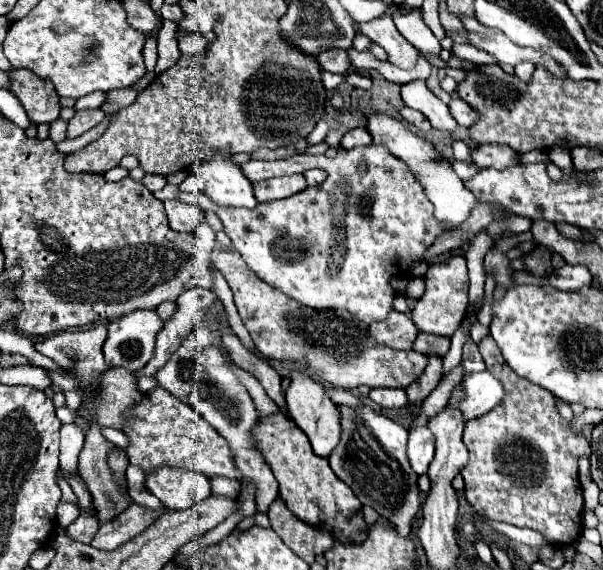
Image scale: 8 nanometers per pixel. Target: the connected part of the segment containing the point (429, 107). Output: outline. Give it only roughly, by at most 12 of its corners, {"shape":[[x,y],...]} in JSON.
{"shape":[[425,82],[401,86],[403,102],[423,112],[431,126],[455,132],[449,108]]}

